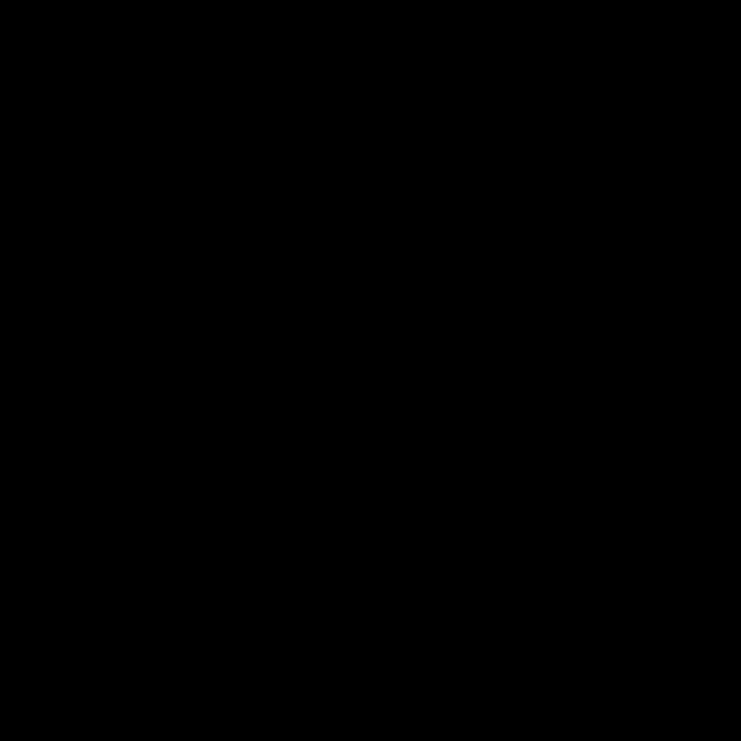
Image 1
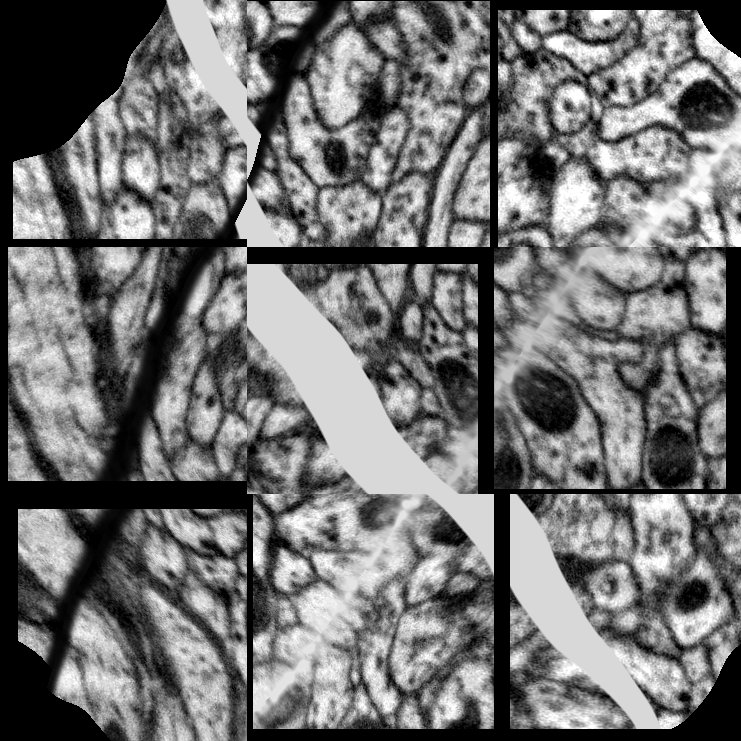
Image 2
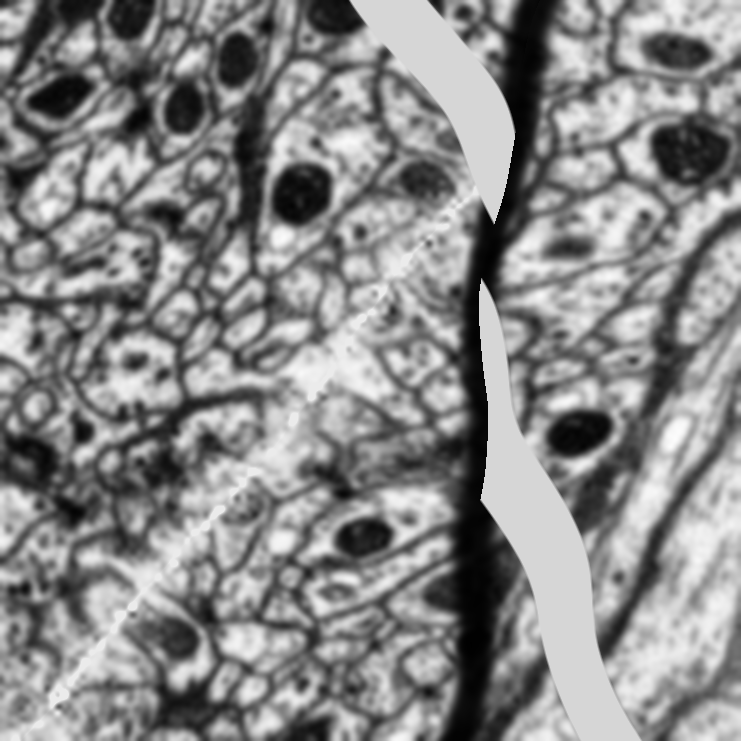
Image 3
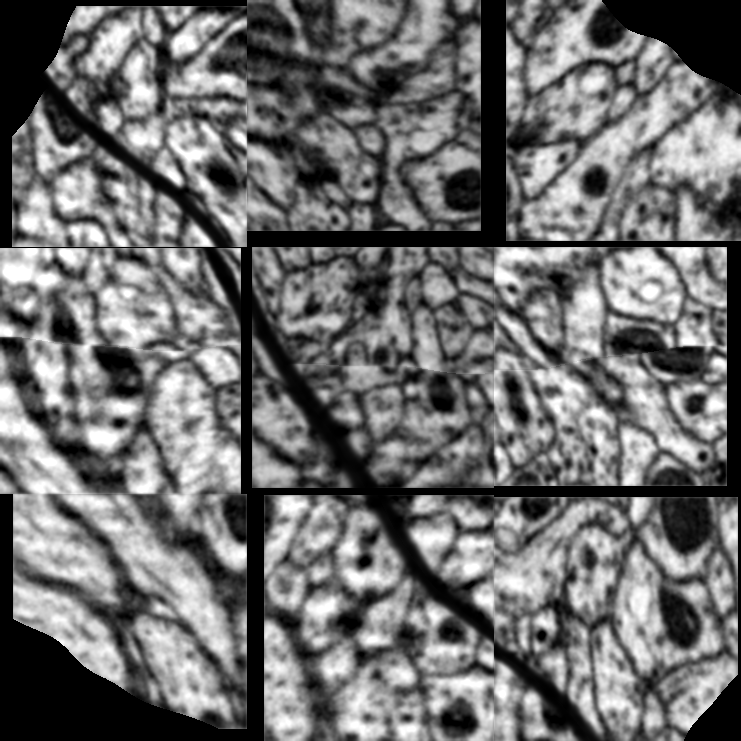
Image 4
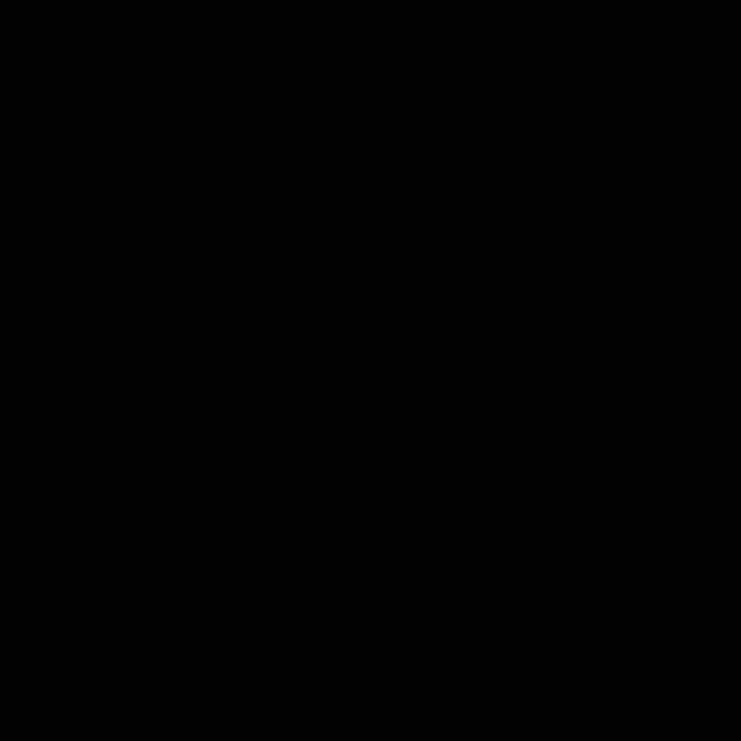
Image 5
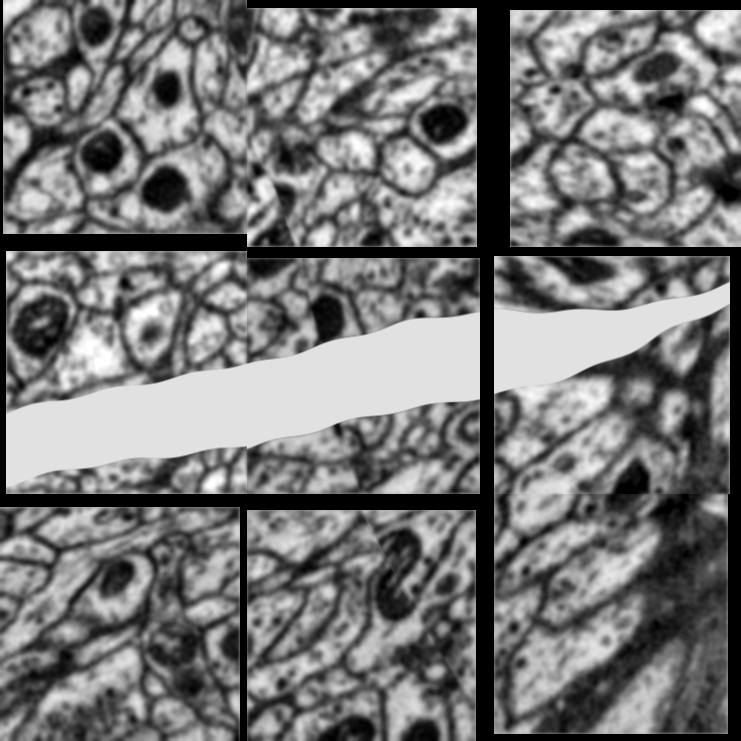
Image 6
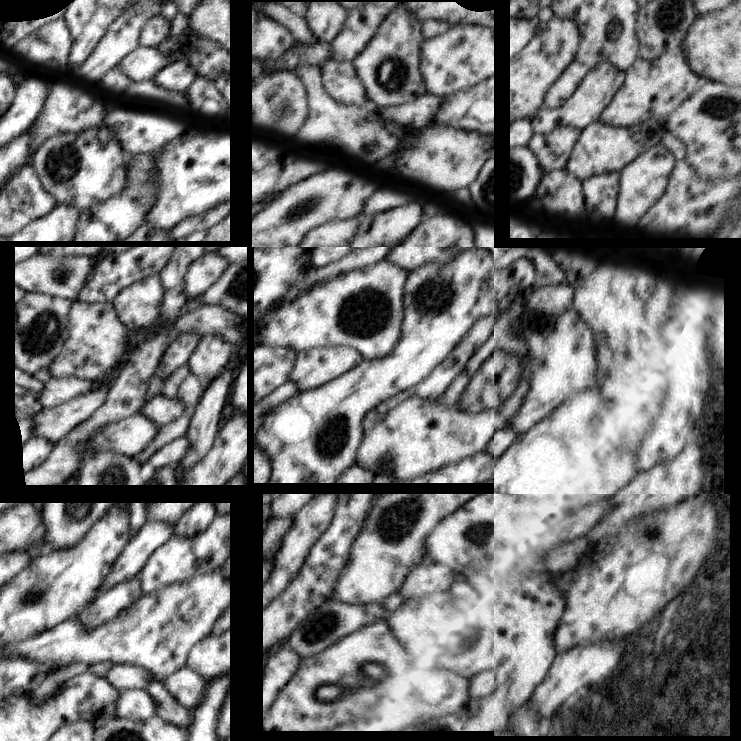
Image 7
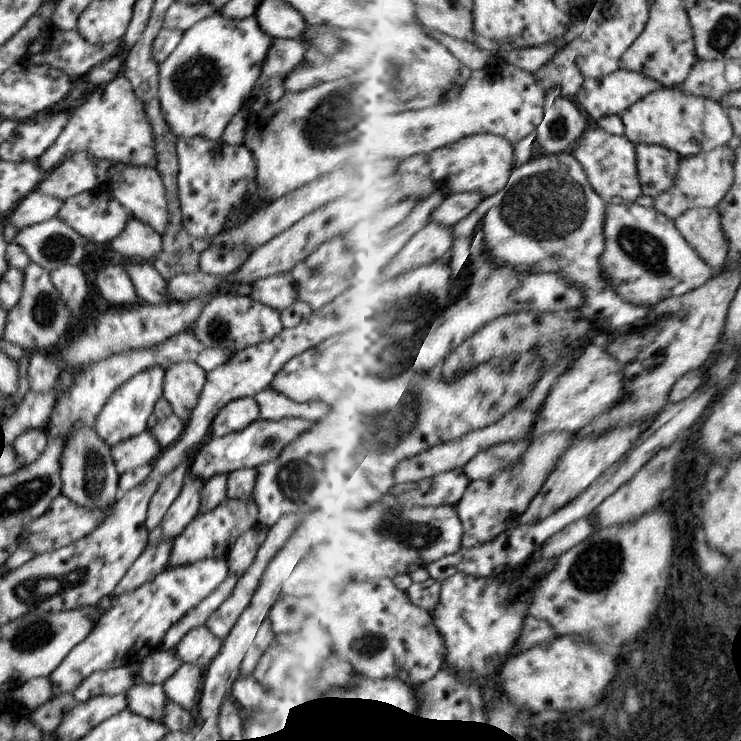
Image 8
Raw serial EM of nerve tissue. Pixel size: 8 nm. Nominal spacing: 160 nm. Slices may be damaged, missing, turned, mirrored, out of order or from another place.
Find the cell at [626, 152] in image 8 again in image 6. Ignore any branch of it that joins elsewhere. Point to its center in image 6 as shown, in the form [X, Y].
[583, 173]

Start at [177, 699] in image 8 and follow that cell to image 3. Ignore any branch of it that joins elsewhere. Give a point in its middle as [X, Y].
[281, 609]

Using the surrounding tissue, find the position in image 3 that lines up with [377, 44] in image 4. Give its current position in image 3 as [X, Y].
[15, 491]

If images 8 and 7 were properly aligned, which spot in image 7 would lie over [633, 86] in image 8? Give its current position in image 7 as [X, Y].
[583, 106]

